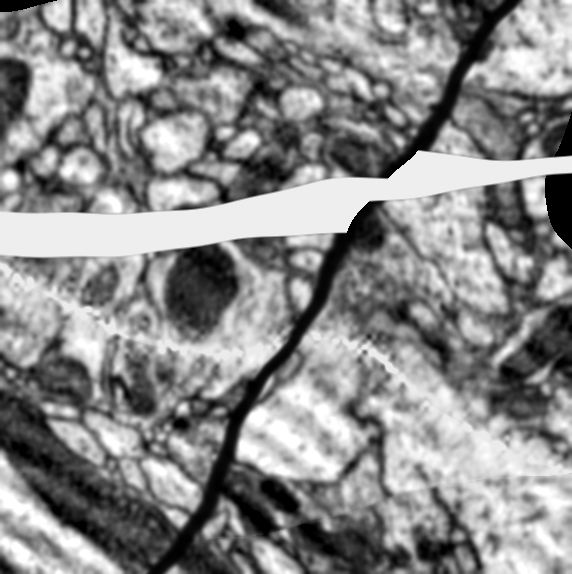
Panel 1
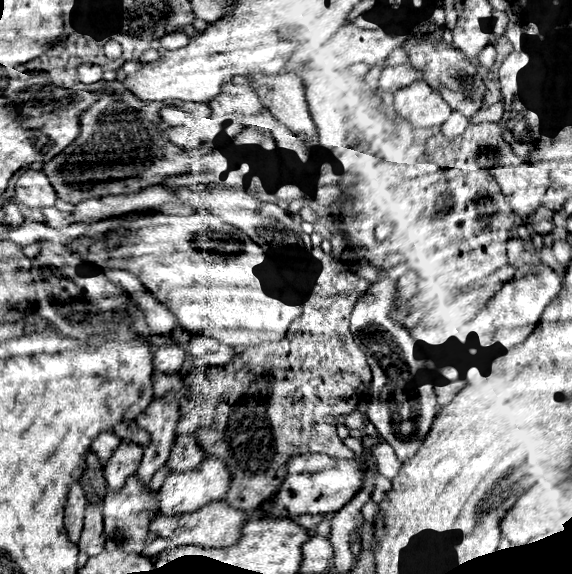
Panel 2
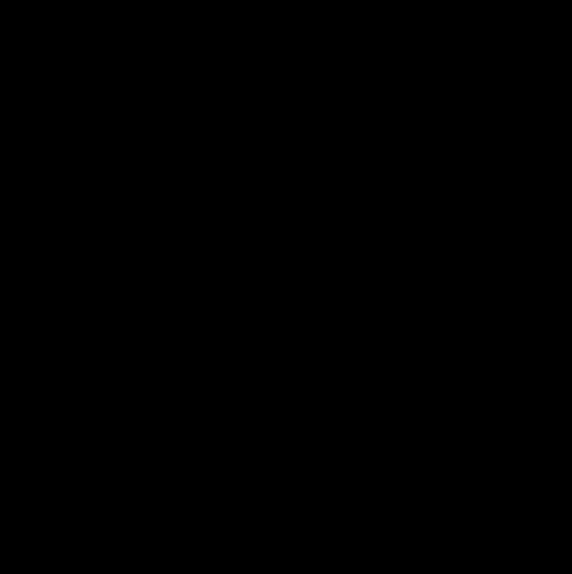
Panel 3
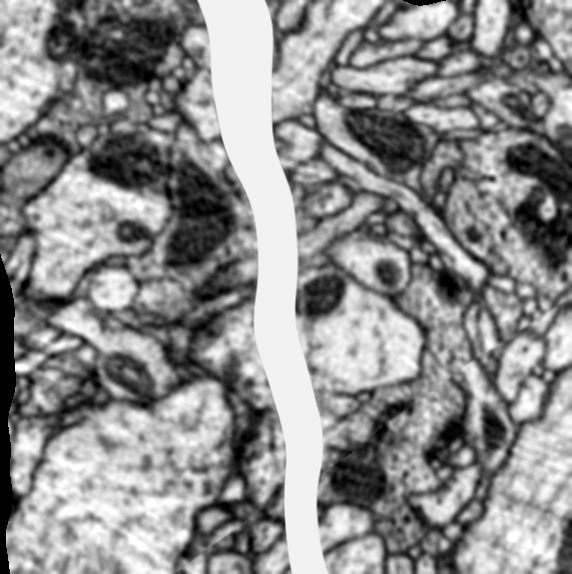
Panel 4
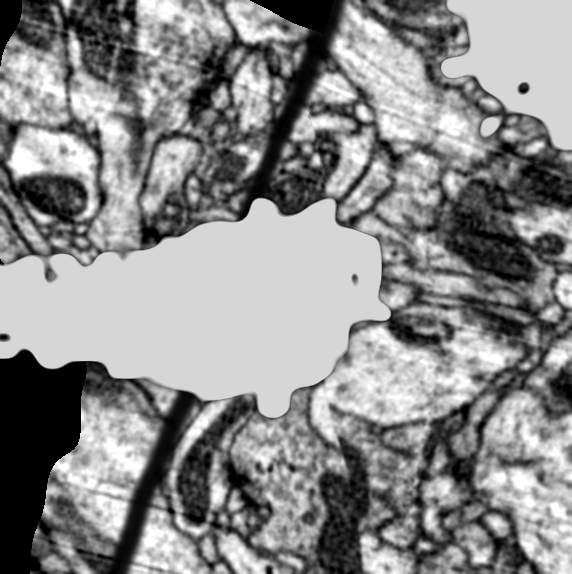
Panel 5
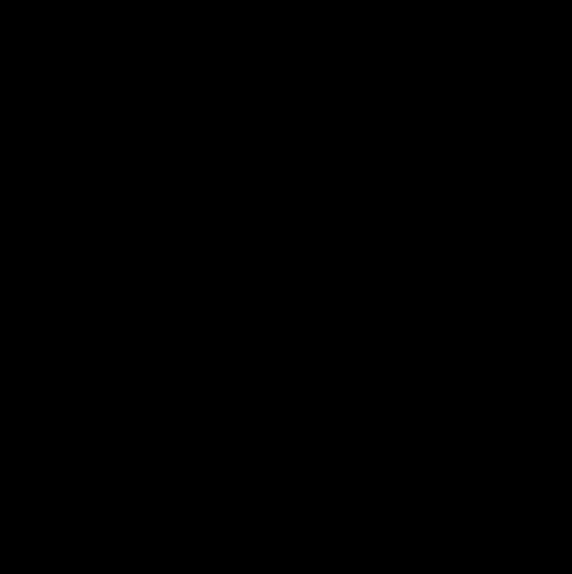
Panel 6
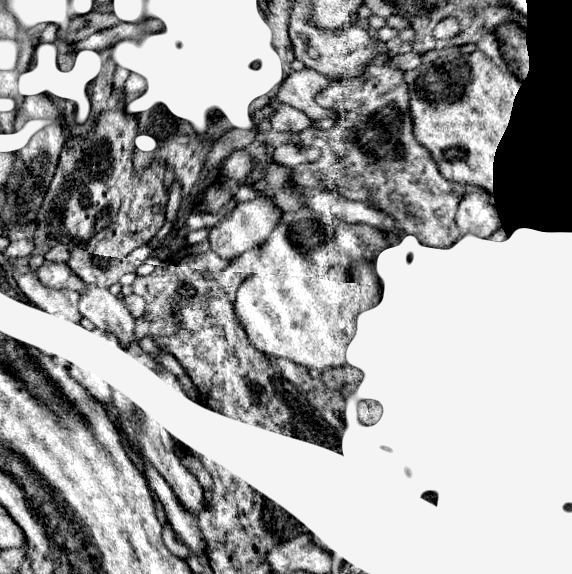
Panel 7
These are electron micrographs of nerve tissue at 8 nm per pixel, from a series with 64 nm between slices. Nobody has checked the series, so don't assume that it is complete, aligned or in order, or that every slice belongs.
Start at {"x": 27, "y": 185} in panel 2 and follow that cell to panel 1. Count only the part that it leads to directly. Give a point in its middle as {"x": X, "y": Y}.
{"x": 474, "y": 330}

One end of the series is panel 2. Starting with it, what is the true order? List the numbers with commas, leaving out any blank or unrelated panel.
2, 5, 4, 7, 1

